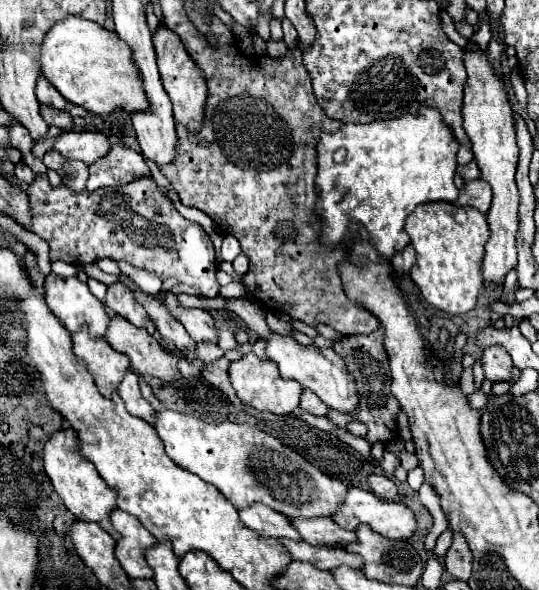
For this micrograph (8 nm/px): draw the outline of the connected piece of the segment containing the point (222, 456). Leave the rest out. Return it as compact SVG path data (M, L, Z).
M140 377L140 389L144 399L154 407L156 411L156 433L162 439L168 457L178 463L182 469L200 475L206 483L214 483L218 487L218 491L236 507L242 509L244 505L250 505L252 501L260 501L268 507L272 507L278 513L288 515L290 519L294 517L330 517L336 511L336 505L340 501L344 501L344 493L346 487L336 481L330 479L328 475L324 475L322 471L318 471L314 465L310 465L304 457L300 457L296 451L284 447L278 439L274 439L272 435L260 431L254 425L238 425L238 423L230 423L228 419L216 419L216 417L208 417L203 415L203 419L198 417L190 417L178 411L170 411L166 409L154 395L150 385Z

